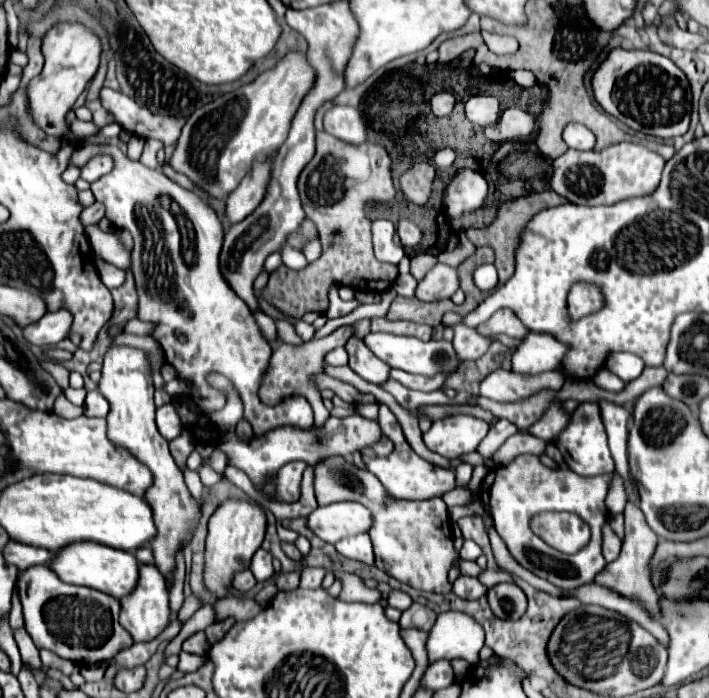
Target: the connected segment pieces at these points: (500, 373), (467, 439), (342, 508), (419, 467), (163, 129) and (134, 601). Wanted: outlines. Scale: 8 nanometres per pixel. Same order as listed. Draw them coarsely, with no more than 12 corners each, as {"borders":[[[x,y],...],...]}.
{"borders":[[[497,368],[481,382],[481,396],[517,402],[543,388],[559,390],[559,372],[531,376]],[[455,414],[423,434],[431,452],[459,458],[473,452],[489,424]],[[351,500],[317,508],[309,528],[329,544],[369,532],[371,510]],[[385,404],[378,422],[395,448],[365,458],[391,496],[429,500],[455,488],[455,472],[411,450]],[[103,88],[103,108],[129,134],[177,142],[185,118],[153,114]],[[141,564],[119,622],[135,642],[169,622],[169,594],[155,566]]]}

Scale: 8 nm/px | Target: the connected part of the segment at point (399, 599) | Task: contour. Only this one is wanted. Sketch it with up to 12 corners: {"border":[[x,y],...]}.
{"border":[[393,590],[387,604],[397,610],[407,610],[413,600],[409,594]]}

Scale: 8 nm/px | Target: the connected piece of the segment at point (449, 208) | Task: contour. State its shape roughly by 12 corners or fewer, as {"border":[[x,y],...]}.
{"border":[[461,168],[445,188],[443,204],[451,218],[483,206],[484,175]]}

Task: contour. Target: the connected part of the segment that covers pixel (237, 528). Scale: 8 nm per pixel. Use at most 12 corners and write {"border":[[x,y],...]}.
{"border":[[227,500],[209,520],[203,584],[227,598],[265,534],[265,514]]}

